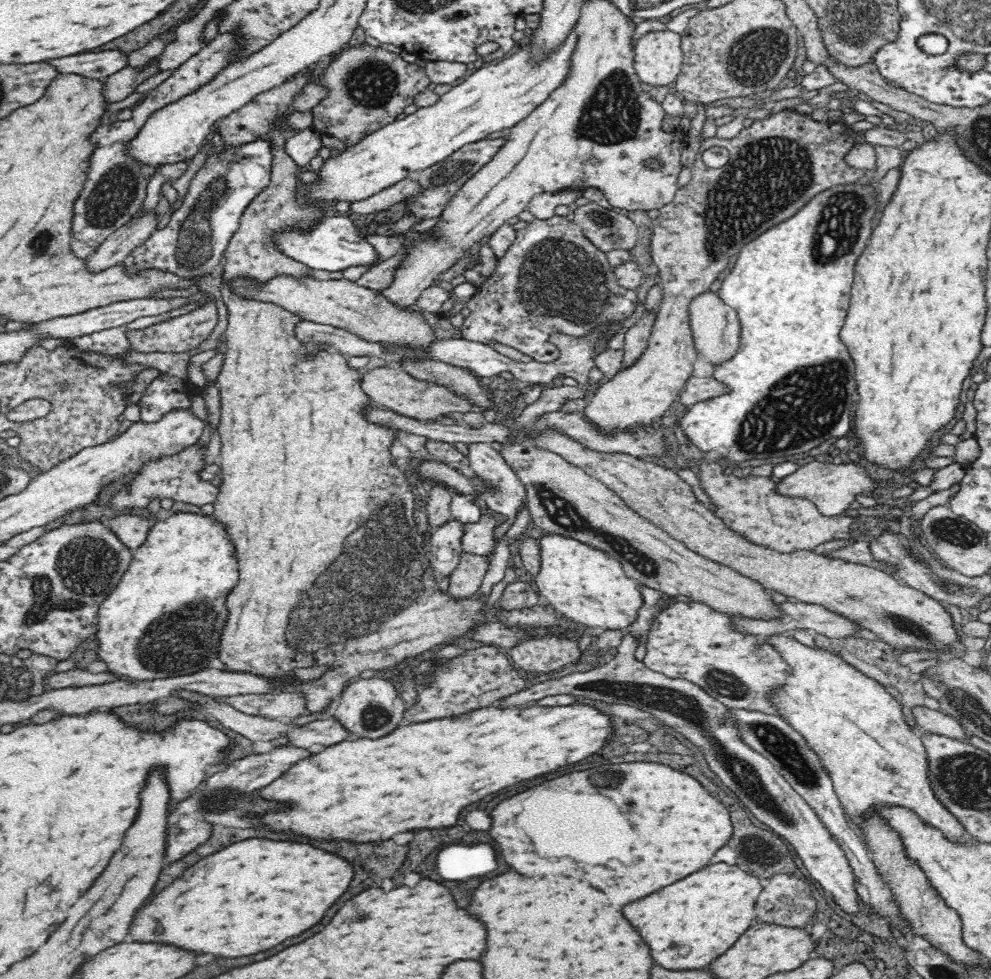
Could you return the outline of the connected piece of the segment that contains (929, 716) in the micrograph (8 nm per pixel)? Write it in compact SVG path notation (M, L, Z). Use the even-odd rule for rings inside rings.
M916 706L912 708L912 715L914 715L916 723L928 732L949 736L965 743L969 738L969 734L964 730L962 724L944 712L938 712L926 706Z

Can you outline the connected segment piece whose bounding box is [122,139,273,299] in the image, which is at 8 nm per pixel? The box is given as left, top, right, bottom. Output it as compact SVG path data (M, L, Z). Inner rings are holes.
M256 139L239 147L228 147L219 155L209 156L190 180L183 205L172 213L168 226L152 233L136 251L124 258L122 266L131 276L136 276L142 270L157 270L195 282L188 290L162 288L150 297L171 299L196 296L200 292L198 282L206 274L212 274L216 268L223 266L227 245L238 231L247 207L268 186L272 168L272 148L268 139Z

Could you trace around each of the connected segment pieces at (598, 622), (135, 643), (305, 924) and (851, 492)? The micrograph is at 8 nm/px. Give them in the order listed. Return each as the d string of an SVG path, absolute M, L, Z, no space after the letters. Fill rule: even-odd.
M548 534L539 540L540 570L535 579L539 594L548 599L549 605L562 616L572 620L575 624L584 627L594 627L600 630L626 630L637 617L639 610L643 606L643 598L639 589L639 584L628 577L615 558L608 553L600 551L588 544L584 544L576 539L567 536Z
M188 512L174 513L163 521L153 521L148 538L142 546L133 551L133 559L127 571L112 589L108 598L100 603L97 612L98 624L95 635L99 646L96 650L99 660L106 663L109 672L116 676L131 678L132 681L170 678L204 670L208 666L208 662L218 656L218 640L220 640L220 634L224 630L224 622L226 622L226 616L228 616L226 614L226 596L238 582L238 566L236 566L236 556L234 556L234 545L229 540L225 527L219 520L214 520L212 515Z
M260 838L244 840L188 868L176 882L162 890L150 906L138 912L130 932L138 942L164 942L184 950L194 950L198 954L220 954L234 958L248 956L260 950L268 950L274 944L280 944L286 938L304 932L306 928L310 930L322 920L324 912L338 900L338 896L348 890L350 882L352 866L348 862L324 854L322 850L316 850L308 844L290 844Z
M812 461L781 479L776 486L776 492L782 496L799 496L811 500L820 514L824 516L836 516L844 512L850 513L850 504L855 500L857 494L872 492L882 486L882 481L870 479L868 472L860 463L851 461L845 464Z

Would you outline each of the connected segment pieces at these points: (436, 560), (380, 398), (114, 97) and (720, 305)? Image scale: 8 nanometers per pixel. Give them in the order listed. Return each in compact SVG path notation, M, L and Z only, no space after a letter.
M450 520L439 526L430 538L431 569L435 580L441 580L457 567L463 553L461 538L463 523Z
M395 365L376 367L363 374L361 387L375 407L392 410L402 416L412 417L421 421L432 418L441 419L446 412L474 412L477 408L464 399L451 393L446 387L440 387L430 381L414 379L403 368Z
M158 58L153 59L143 70L137 70L130 65L126 65L118 72L104 79L102 95L104 95L104 99L108 104L120 102L120 100L128 98L136 90L138 84L142 84L144 80L148 80L150 76L154 76L158 72L160 72Z
M706 291L695 296L689 304L689 325L693 334L695 350L710 364L719 365L732 358L740 348L741 326L736 310L728 306L717 292Z

